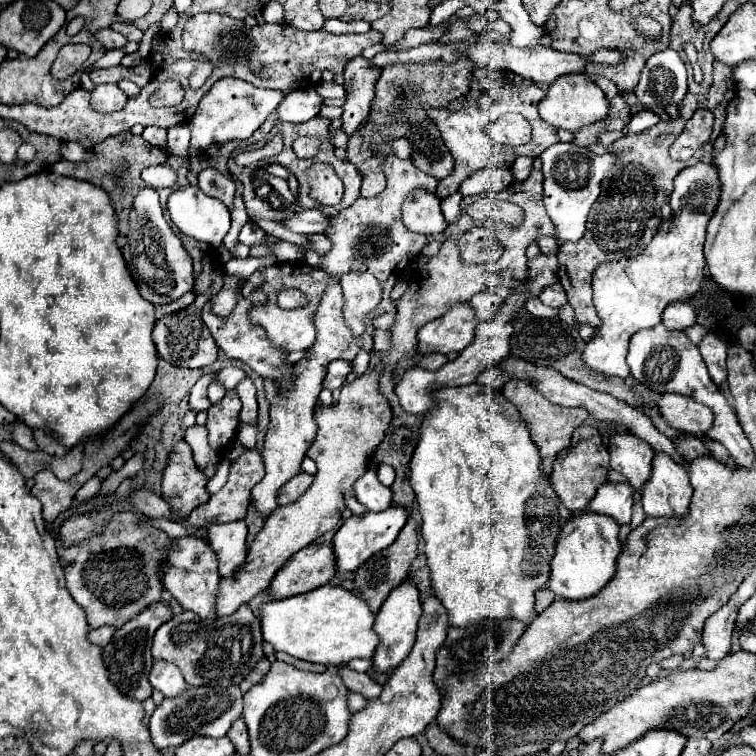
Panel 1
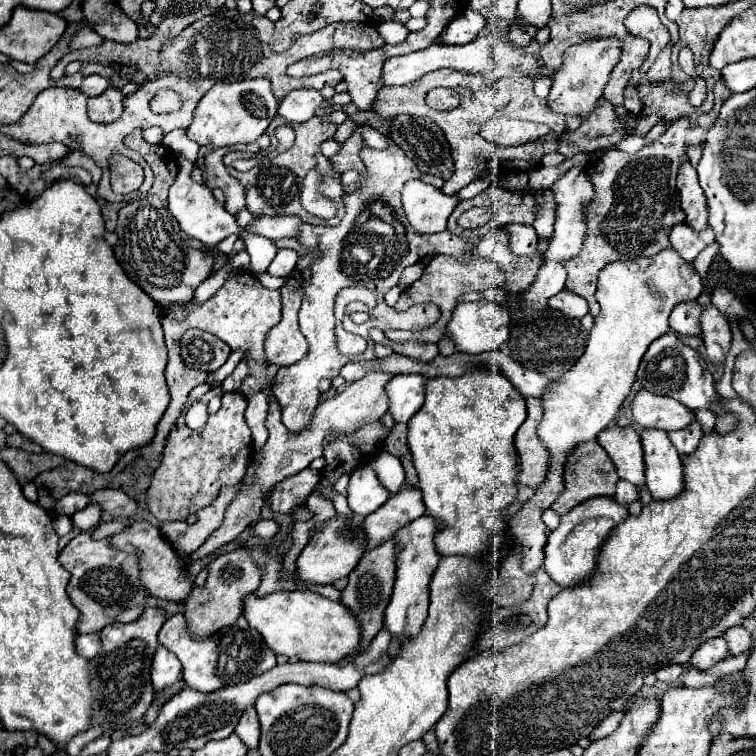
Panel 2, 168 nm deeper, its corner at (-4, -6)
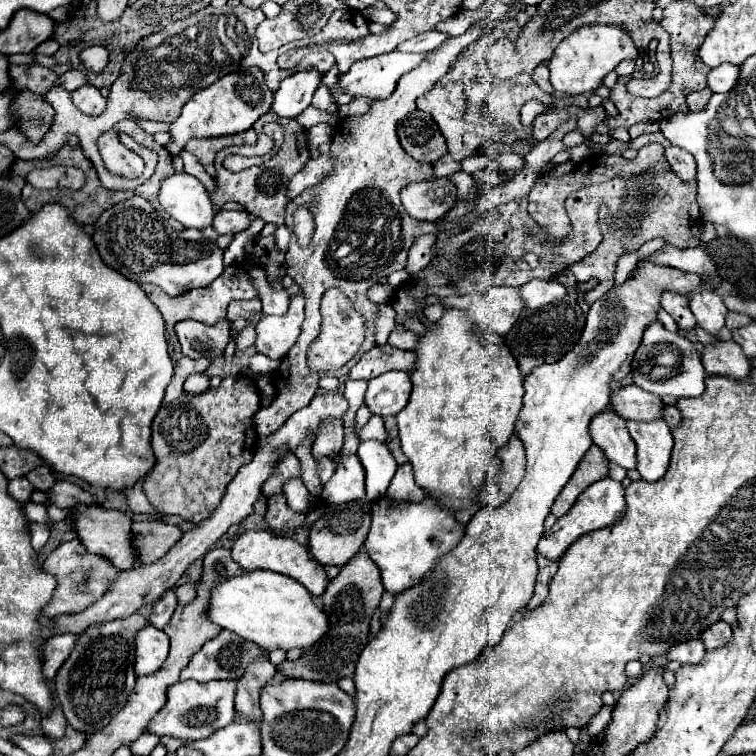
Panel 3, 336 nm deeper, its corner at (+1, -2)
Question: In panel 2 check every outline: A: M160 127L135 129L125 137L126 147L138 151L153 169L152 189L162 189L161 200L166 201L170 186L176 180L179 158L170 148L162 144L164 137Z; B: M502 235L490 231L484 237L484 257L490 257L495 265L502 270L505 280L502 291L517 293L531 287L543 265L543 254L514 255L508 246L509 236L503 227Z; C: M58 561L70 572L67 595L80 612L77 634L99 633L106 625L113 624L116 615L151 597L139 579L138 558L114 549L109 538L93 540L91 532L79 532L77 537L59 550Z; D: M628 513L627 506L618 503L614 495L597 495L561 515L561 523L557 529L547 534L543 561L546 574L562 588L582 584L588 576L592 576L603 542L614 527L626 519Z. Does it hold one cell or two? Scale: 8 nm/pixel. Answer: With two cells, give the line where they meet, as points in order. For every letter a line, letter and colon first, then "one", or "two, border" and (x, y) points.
A: two, border (143, 130), (141, 135), (145, 140), (151, 144), (161, 144)
B: one
C: one
D: one

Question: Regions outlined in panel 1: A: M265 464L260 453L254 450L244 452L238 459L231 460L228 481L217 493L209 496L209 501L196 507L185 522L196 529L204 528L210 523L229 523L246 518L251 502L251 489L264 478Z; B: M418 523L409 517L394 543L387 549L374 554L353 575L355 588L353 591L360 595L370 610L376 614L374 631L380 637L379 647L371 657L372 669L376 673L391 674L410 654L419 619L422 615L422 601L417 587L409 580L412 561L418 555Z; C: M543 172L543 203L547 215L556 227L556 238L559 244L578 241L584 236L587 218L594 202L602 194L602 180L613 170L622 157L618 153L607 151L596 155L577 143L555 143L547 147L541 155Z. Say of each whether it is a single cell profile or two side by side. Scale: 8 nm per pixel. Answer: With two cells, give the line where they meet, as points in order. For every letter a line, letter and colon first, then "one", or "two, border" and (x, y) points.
A: one
B: two, border (408, 580), (398, 586), (388, 596), (377, 610), (377, 614)
C: one

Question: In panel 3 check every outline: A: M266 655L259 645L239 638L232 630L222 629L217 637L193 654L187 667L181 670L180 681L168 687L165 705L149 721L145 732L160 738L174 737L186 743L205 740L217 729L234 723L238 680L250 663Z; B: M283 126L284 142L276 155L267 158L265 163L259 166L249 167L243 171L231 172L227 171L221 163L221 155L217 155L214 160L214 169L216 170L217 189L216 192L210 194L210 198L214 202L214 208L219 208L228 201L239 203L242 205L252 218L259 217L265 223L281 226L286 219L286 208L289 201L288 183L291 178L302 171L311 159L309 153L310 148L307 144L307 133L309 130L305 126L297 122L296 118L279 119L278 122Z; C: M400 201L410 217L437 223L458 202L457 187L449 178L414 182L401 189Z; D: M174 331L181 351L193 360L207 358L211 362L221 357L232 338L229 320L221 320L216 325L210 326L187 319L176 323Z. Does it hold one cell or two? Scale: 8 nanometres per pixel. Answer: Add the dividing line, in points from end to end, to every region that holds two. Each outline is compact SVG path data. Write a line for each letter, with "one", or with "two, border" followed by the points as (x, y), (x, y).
A: two, border (180, 680), (193, 679), (199, 682), (207, 682), (213, 679), (237, 680)
B: one
C: one
D: one

